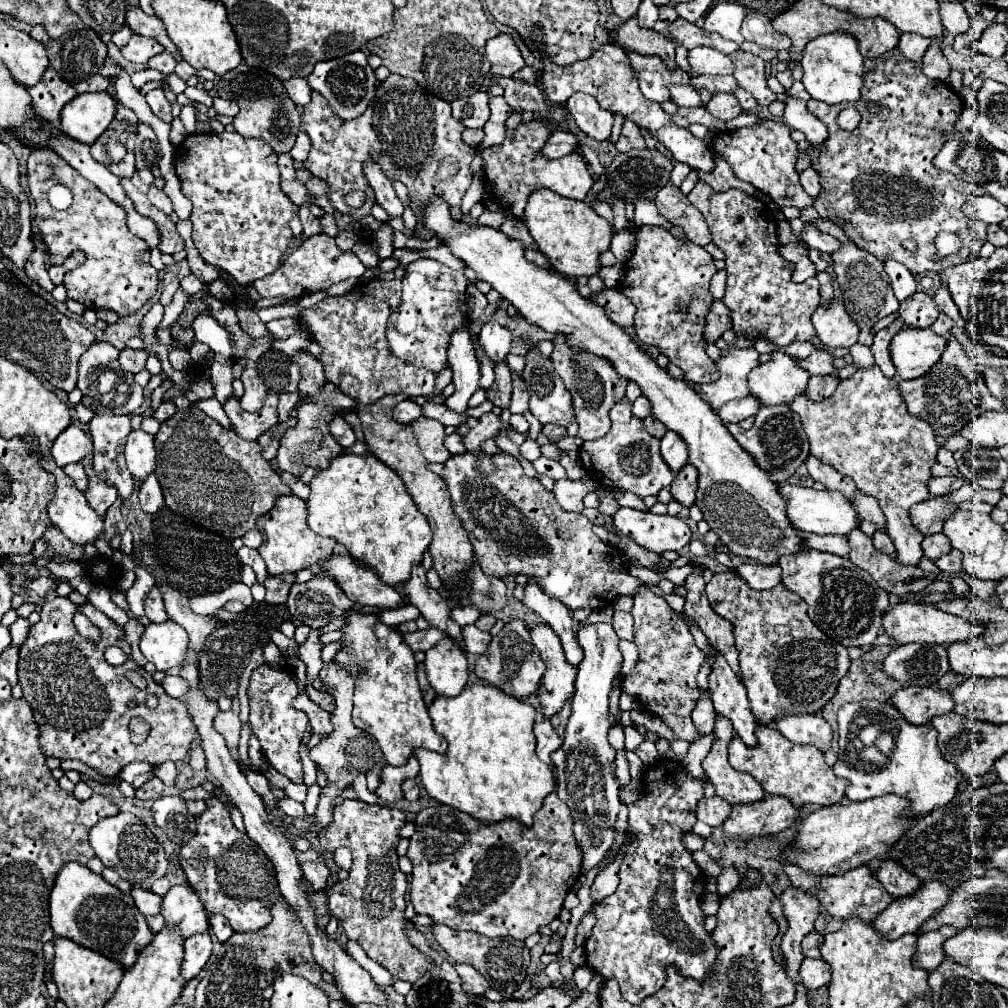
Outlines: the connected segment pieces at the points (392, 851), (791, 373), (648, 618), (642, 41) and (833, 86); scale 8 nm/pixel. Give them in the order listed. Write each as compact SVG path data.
M344 799L340 805L334 807L332 823L326 825L320 833L312 833L312 835L318 839L318 847L320 847L318 851L324 851L328 847L350 847L352 855L354 855L354 865L350 867L348 879L336 883L328 895L330 913L342 921L342 927L344 927L348 939L356 941L370 959L374 959L376 963L380 963L382 967L392 971L392 975L396 979L414 983L424 975L426 965L432 965L434 959L430 955L424 955L422 951L418 951L408 941L408 935L404 933L406 923L408 923L408 919L404 917L404 911L406 911L404 895L408 889L408 877L400 871L398 853L396 853L396 845L400 841L398 831L402 829L404 823L406 823L406 815L396 807L388 807L388 805L380 807L380 805L368 803L368 809L366 809L366 803L360 799Z
M784 351L770 353L770 361L752 369L750 393L760 399L762 405L792 403L806 391L810 373L798 365L798 359Z
M646 585L638 587L630 615L634 617L634 643L638 647L640 659L632 675L624 677L622 691L634 695L644 711L658 715L678 735L678 739L688 743L696 741L700 735L692 725L690 711L700 697L696 675L706 661L704 651L694 643L690 627L674 613L670 603Z
M630 17L620 27L610 31L610 39L618 45L624 45L630 51L642 53L642 55L660 55L670 67L676 67L674 61L674 41L664 37L662 33L654 29L640 27L638 17Z
M836 31L816 37L806 45L800 65L804 71L802 83L814 99L826 103L846 103L860 99L860 91L864 85L864 57L858 49L858 41L850 33Z

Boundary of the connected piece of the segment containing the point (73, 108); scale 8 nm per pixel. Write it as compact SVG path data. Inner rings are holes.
M110 93L76 95L60 113L60 131L80 143L92 145L112 123L116 103Z

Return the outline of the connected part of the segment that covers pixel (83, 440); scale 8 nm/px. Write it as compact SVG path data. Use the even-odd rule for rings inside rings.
M70 425L68 429L64 429L62 435L56 437L50 453L56 461L56 465L64 467L68 463L78 463L86 455L90 455L92 453L92 441L84 433L84 429L80 429L78 425Z

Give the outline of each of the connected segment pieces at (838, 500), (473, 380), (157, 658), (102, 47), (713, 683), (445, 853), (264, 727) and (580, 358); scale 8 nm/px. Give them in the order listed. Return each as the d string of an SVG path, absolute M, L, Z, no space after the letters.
M784 483L782 491L784 491L784 497L788 499L788 517L792 525L800 531L818 533L818 535L828 535L828 533L846 535L852 529L856 529L860 523L860 515L854 503L848 501L846 495L842 495L840 491L814 491L814 489L806 489L790 483Z
M468 327L456 329L450 335L448 363L454 369L452 383L456 385L456 391L452 397L446 399L446 407L454 413L466 413L468 401L470 401L472 393L478 389L478 379L480 379L480 363L474 355Z
M174 621L150 623L140 641L142 655L156 665L158 671L170 671L184 665L188 653L188 633Z
M34 25L30 35L40 41L46 51L48 51L48 59L50 59L50 65L58 71L58 75L70 83L70 85L76 85L78 81L86 79L86 77L92 77L98 73L98 69L102 67L104 63L104 57L106 57L106 43L92 31L92 29L82 29L80 33L66 33L62 35L60 39L52 39L46 29L42 25Z
M722 655L716 657L712 665L710 681L710 699L718 715L724 715L732 721L736 735L750 747L756 745L756 717L750 709L750 701L746 695L746 685L738 673L730 669Z
M556 791L544 799L532 827L526 827L516 819L488 825L450 805L422 809L416 817L416 833L410 837L408 849L408 857L414 865L410 901L416 913L428 915L434 923L444 923L458 931L476 931L486 937L514 937L524 941L558 917L568 889L582 871L582 851L578 849L572 825L574 817L566 803L558 799Z
M260 665L258 669L252 671L248 687L252 731L260 739L262 751L270 765L288 779L292 779L294 783L302 783L302 761L298 755L298 747L302 735L308 729L308 717L304 711L292 707L296 695L298 695L296 681L290 677L288 671L270 669L270 665Z
M556 335L552 339L554 343L554 351L552 351L552 363L556 373L560 375L560 379L564 381L566 389L570 391L572 399L574 399L574 411L576 411L576 419L578 419L578 433L580 439L590 441L590 439L600 439L610 431L610 417L608 411L614 403L618 403L618 399L624 397L626 387L628 387L628 379L622 379L616 373L616 367L598 355L586 353L586 351L574 351L568 345L568 337L566 335Z

